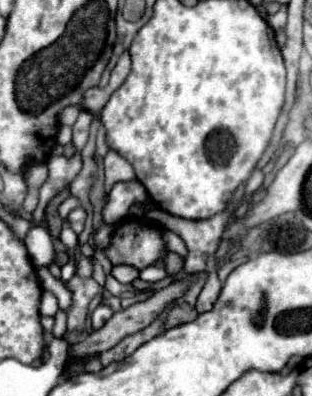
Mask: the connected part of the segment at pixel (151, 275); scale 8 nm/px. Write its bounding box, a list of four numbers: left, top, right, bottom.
[139,266,167,282]

